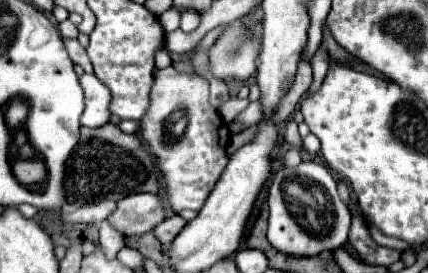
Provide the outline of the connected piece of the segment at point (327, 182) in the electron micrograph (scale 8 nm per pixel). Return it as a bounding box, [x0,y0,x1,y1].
[268,162,352,256]

